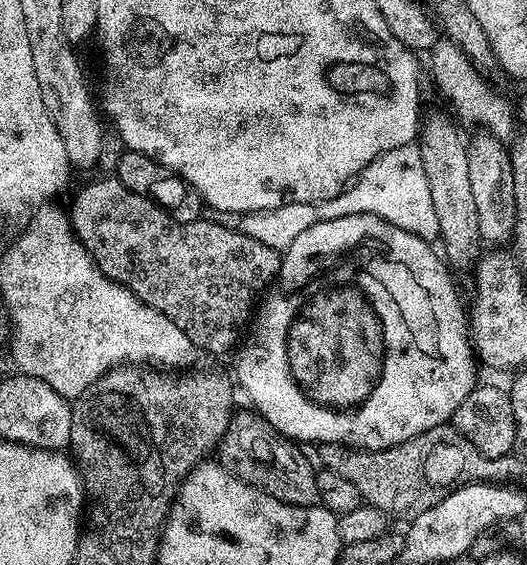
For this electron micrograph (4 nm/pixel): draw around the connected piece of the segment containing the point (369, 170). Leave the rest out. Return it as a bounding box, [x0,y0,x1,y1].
[239,147,441,250]

